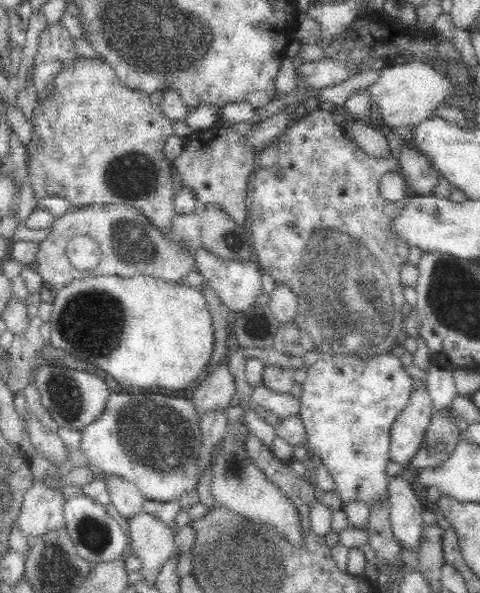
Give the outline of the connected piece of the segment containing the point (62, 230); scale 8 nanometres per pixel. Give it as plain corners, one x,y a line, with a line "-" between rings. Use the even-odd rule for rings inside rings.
113,203
84,206
56,218
48,237
39,243
36,261
31,266
40,275
43,283
58,289
77,279
113,274
118,277
159,277
162,281
183,284
188,273
196,270
194,263
194,255
178,248
132,204
-
77,236
90,237
100,248
98,265
85,272
76,269
67,254
68,243

